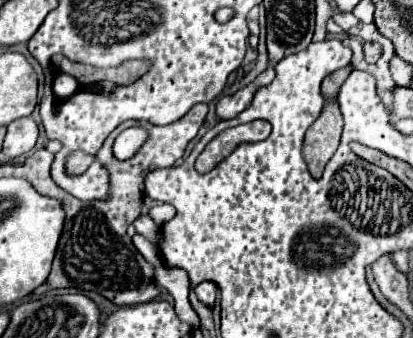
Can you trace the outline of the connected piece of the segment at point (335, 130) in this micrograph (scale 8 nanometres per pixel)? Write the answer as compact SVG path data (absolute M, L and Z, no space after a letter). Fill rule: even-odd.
M349 67L339 69L321 83L321 91L325 95L325 107L323 107L321 115L317 117L317 121L309 127L309 131L305 133L305 139L303 139L303 157L305 157L305 163L313 177L319 177L323 173L323 167L331 159L331 153L339 147L343 115L339 111L335 95L341 89L341 85L349 73L351 73Z

